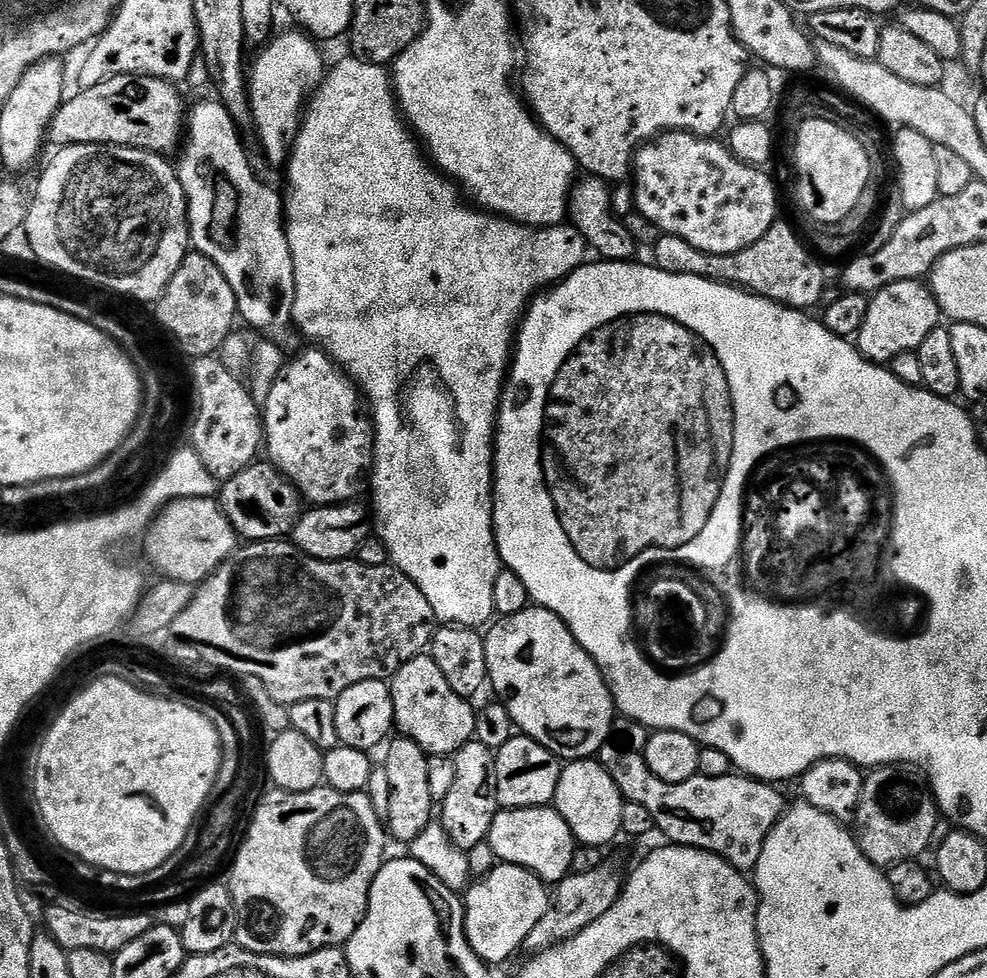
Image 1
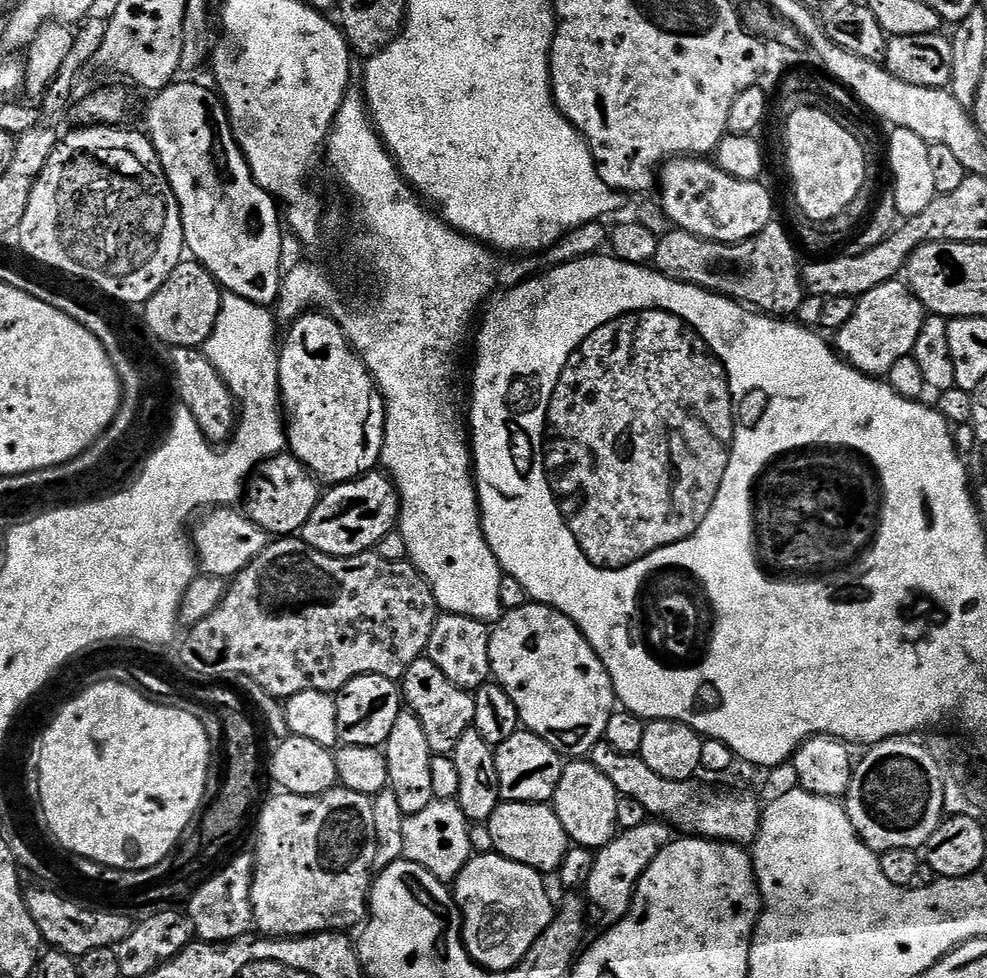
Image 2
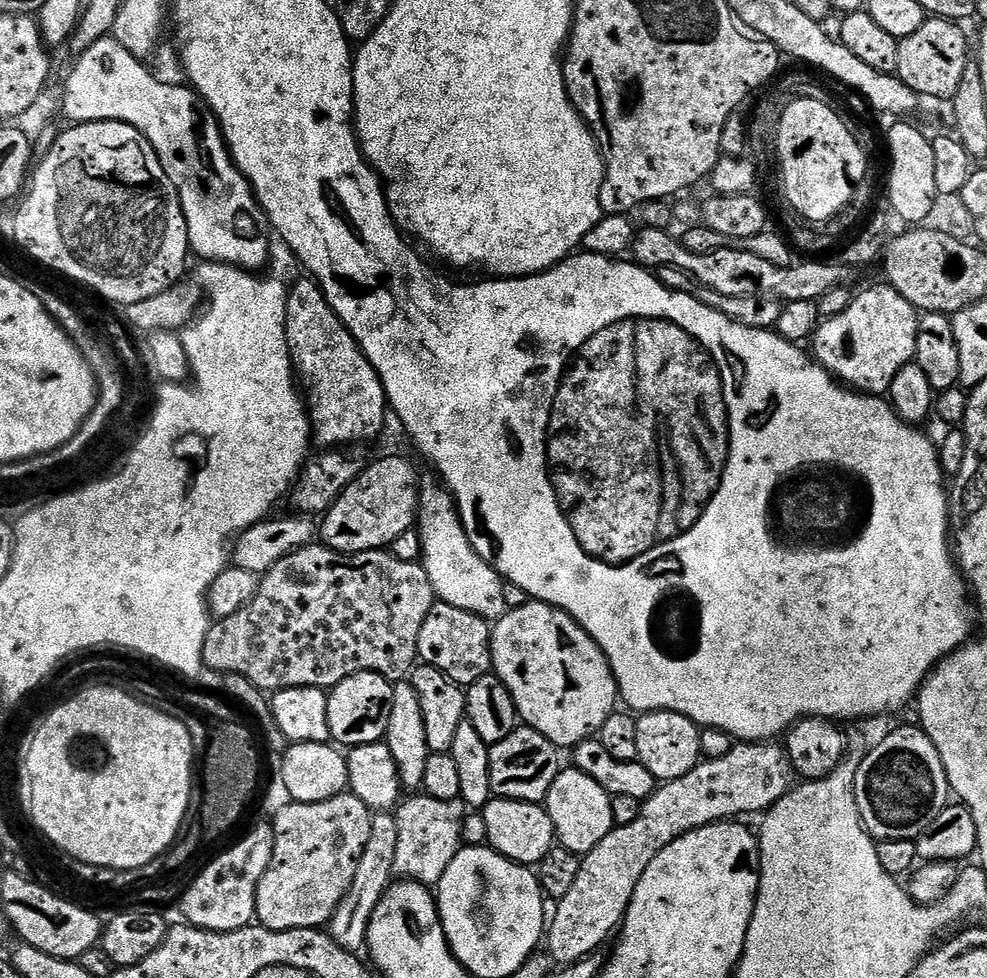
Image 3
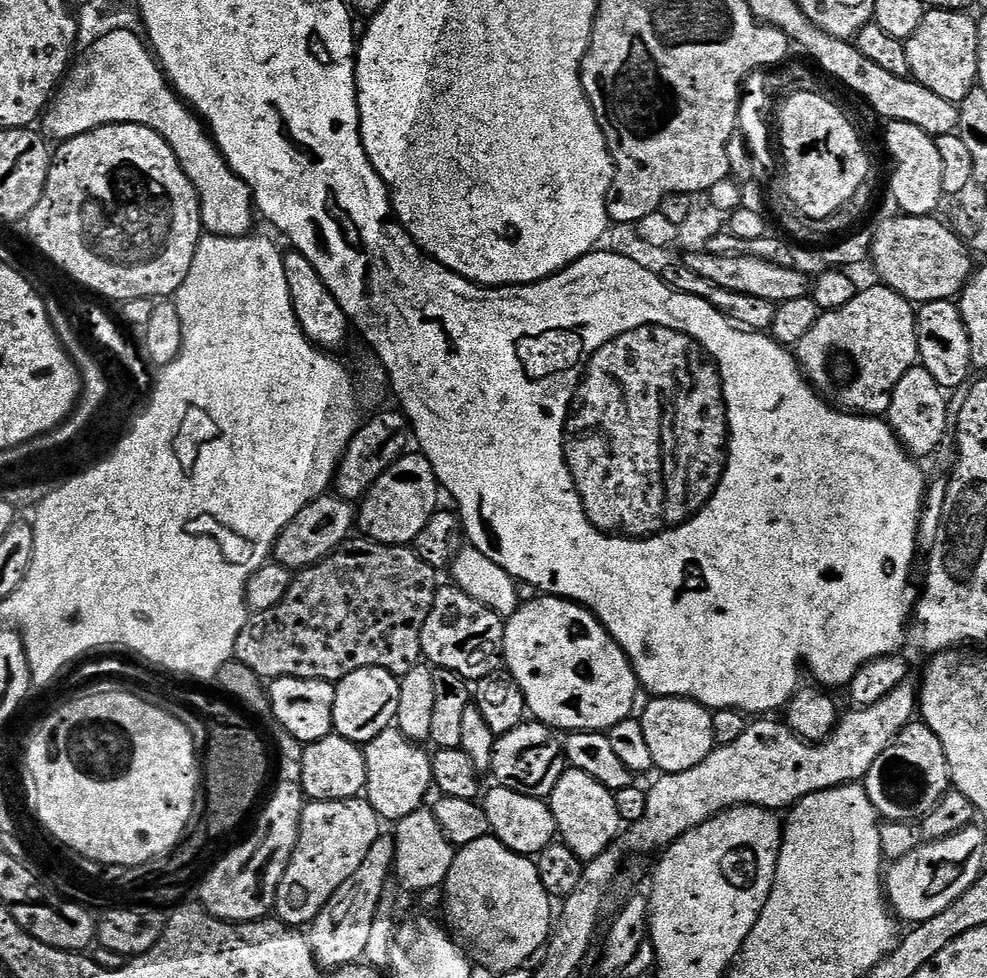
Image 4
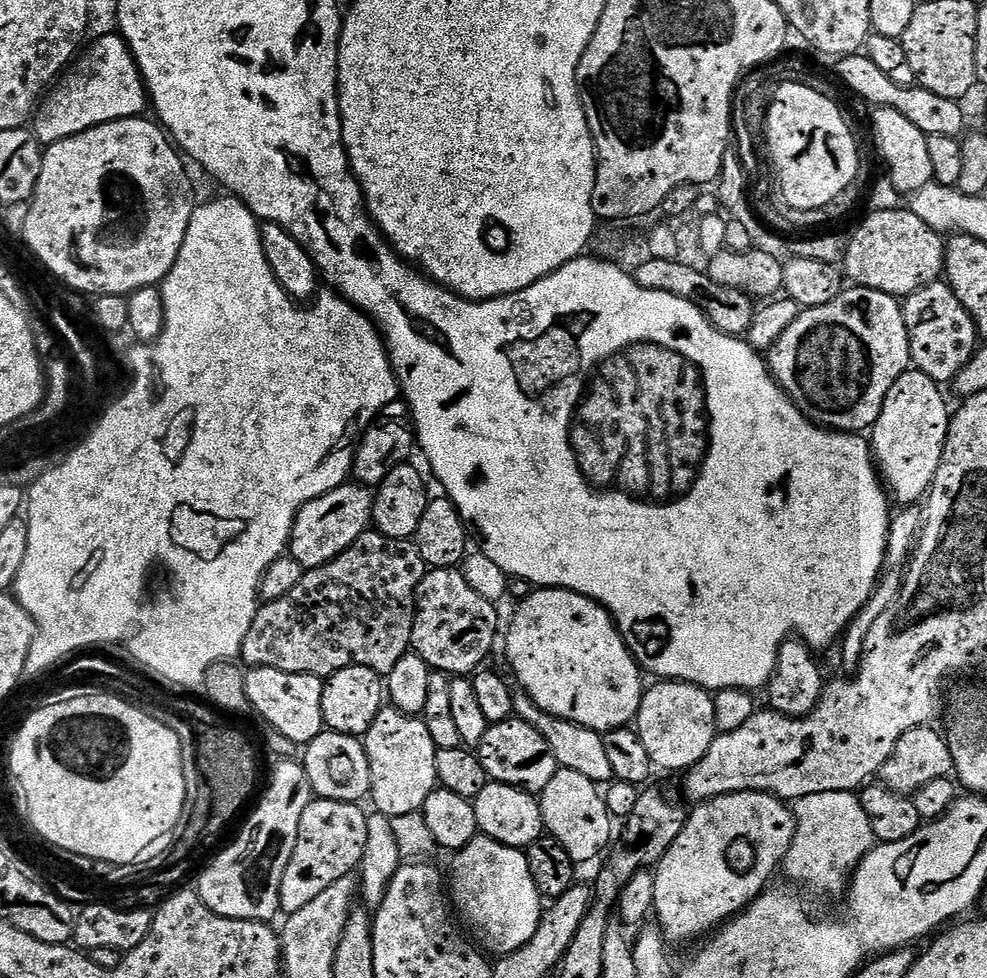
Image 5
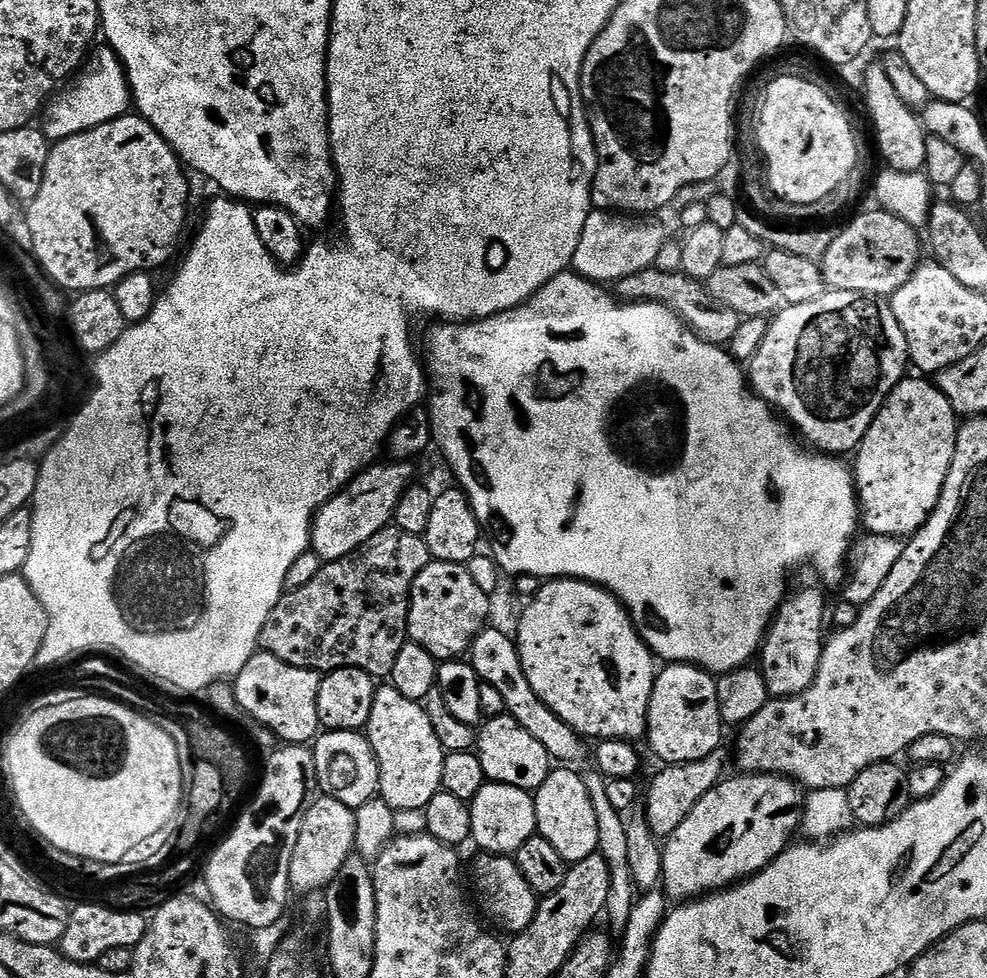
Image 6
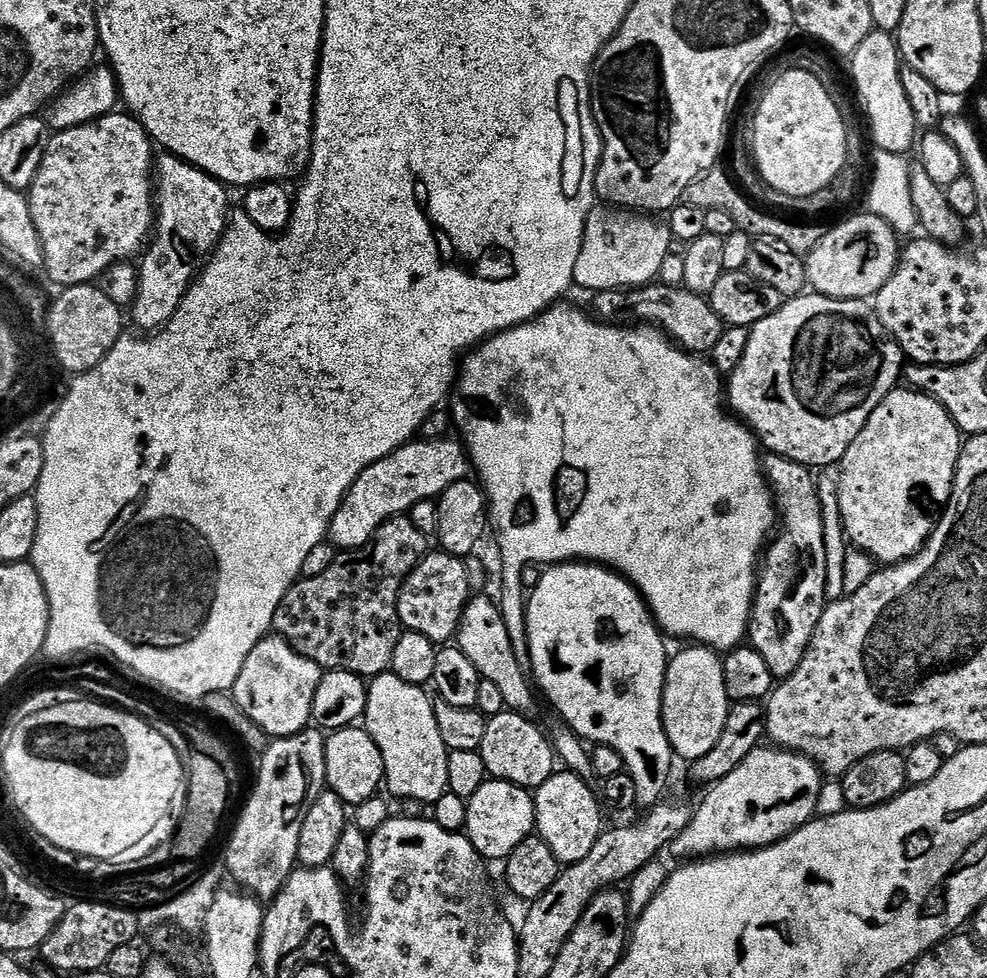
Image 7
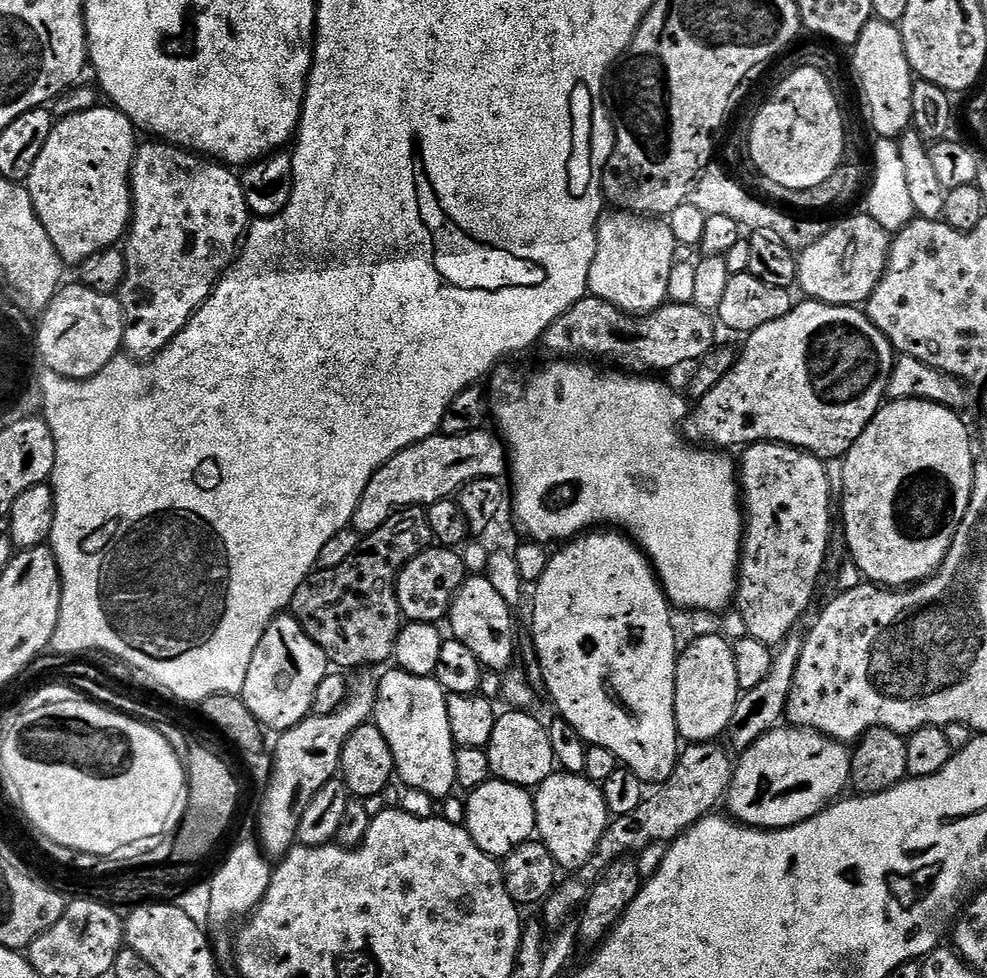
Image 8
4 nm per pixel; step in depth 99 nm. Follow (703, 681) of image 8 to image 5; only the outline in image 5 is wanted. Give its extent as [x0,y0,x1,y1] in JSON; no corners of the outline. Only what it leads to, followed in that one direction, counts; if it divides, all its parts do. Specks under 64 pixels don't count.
[634,680,717,772]

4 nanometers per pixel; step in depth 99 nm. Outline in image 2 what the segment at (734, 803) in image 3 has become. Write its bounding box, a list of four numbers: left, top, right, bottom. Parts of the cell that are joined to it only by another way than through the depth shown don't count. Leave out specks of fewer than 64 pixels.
[586,822,673,918]

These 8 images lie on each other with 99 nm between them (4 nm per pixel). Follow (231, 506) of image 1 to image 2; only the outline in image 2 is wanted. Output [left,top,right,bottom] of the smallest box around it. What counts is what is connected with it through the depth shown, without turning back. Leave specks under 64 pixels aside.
[242,454,322,538]

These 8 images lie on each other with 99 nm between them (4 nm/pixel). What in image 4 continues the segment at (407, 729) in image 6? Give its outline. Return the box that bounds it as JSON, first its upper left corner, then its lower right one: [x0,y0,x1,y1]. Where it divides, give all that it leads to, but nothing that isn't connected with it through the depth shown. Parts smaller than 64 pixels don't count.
[363,726,433,822]

